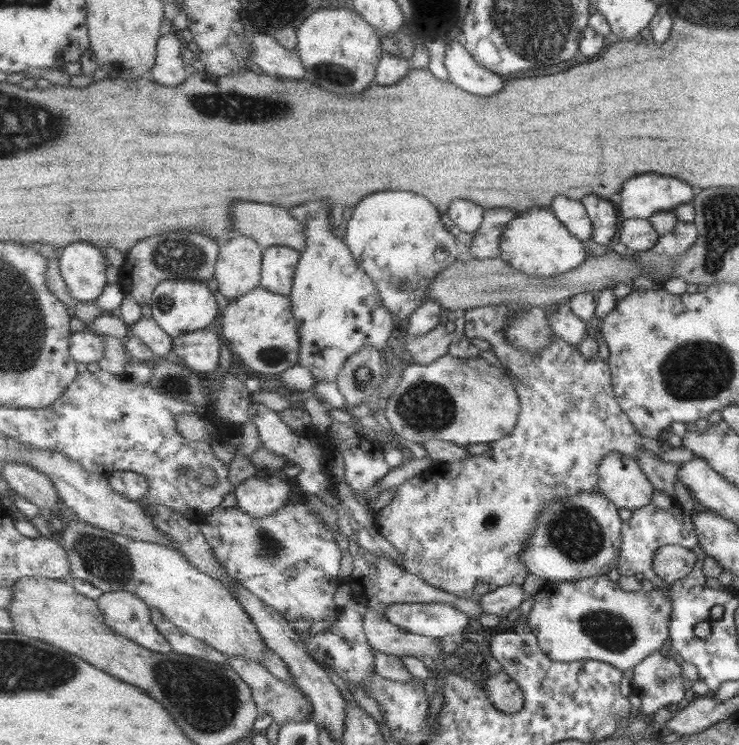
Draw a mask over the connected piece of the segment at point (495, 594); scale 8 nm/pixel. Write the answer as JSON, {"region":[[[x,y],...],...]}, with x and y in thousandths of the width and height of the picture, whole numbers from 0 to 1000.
{"region":[[[687,785],[674,788],[671,792],[658,796],[658,799],[645,797],[645,803],[652,808],[652,819],[658,824],[671,826],[674,828],[687,827],[693,819],[704,816],[706,807],[714,799],[709,795],[706,785]]]}

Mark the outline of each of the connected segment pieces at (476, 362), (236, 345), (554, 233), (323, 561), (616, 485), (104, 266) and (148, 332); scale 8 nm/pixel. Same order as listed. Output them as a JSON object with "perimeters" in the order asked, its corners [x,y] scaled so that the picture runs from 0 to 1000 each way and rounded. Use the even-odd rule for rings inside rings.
{"perimeters":[[[[608,474],[585,489],[558,486],[544,502],[536,523],[520,541],[521,557],[539,589],[576,597],[582,591],[605,591],[631,600],[637,596],[666,596],[700,574],[706,553],[705,532],[693,506],[679,494],[666,491],[655,481],[622,481]]],[[[355,384],[344,388],[330,397],[310,403],[302,417],[302,431],[298,446],[311,464],[314,472],[322,475],[326,483],[346,501],[360,503],[380,503],[390,495],[406,489],[409,472],[409,451],[399,423],[394,397],[368,392]]],[[[717,279],[706,290],[693,295],[677,321],[679,346],[712,370],[747,373],[774,365],[785,358],[797,341],[792,325],[782,322],[754,290],[736,279]]],[[[405,666],[401,672],[392,672],[373,691],[357,695],[338,693],[323,679],[290,685],[273,697],[269,705],[281,728],[290,733],[295,753],[345,799],[355,801],[365,813],[376,817],[391,834],[398,835],[411,830],[421,836],[447,835],[447,842],[457,839],[463,816],[455,811],[452,800],[457,788],[470,783],[463,774],[463,752],[465,741],[457,733],[457,725],[449,725],[449,710],[433,690],[428,690],[414,678],[414,666]]],[[[825,607],[809,626],[811,660],[836,682],[858,683],[881,674],[884,654],[857,615]]],[[[106,325],[81,341],[84,368],[100,400],[130,405],[147,383],[146,345],[137,332]]],[[[207,424],[192,427],[187,435],[179,435],[177,439],[180,448],[196,456],[211,472],[214,485],[237,478],[237,454],[227,448]]]]}

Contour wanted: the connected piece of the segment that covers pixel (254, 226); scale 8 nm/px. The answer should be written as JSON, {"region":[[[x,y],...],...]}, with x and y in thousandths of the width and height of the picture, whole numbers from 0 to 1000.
{"region":[[[327,271],[319,279],[321,311],[345,319],[356,332],[387,329],[405,337],[417,333],[417,310],[392,282],[371,274]]]}

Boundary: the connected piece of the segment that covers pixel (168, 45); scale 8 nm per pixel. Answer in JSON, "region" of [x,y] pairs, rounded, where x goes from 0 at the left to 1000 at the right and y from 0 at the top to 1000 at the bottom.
{"region":[[[238,42],[222,47],[214,62],[211,89],[208,89],[204,102],[200,105],[235,117],[252,111],[260,102],[254,99],[254,94],[252,94],[254,86],[249,81],[249,67],[253,63],[256,60]]]}

